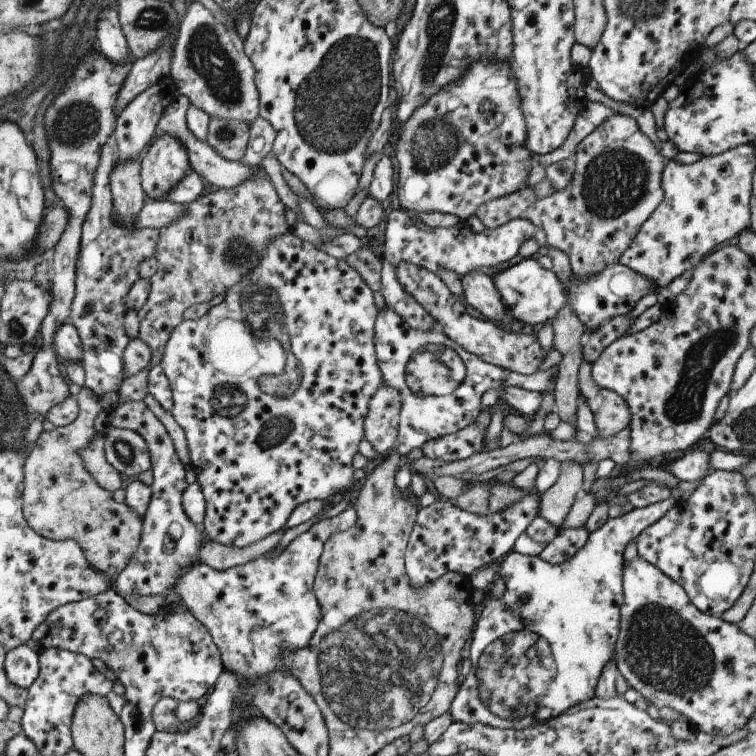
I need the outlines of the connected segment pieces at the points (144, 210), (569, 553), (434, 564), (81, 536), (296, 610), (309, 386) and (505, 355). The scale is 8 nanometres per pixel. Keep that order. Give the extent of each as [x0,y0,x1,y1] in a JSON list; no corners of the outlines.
[[134,200,183,229],[538,527,587,565],[404,493,539,590],[22,386,142,582],[173,508,357,682],[158,230,381,548],[395,262,546,374]]

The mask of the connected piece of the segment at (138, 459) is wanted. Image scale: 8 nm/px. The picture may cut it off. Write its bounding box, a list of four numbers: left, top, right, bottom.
[103,428,150,476]

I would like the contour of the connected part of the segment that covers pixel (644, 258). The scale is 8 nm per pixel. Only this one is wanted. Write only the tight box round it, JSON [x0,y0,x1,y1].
[619,144,755,291]

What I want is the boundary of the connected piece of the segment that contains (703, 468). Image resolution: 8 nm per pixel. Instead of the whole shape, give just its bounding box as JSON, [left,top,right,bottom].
[662,450,710,482]

